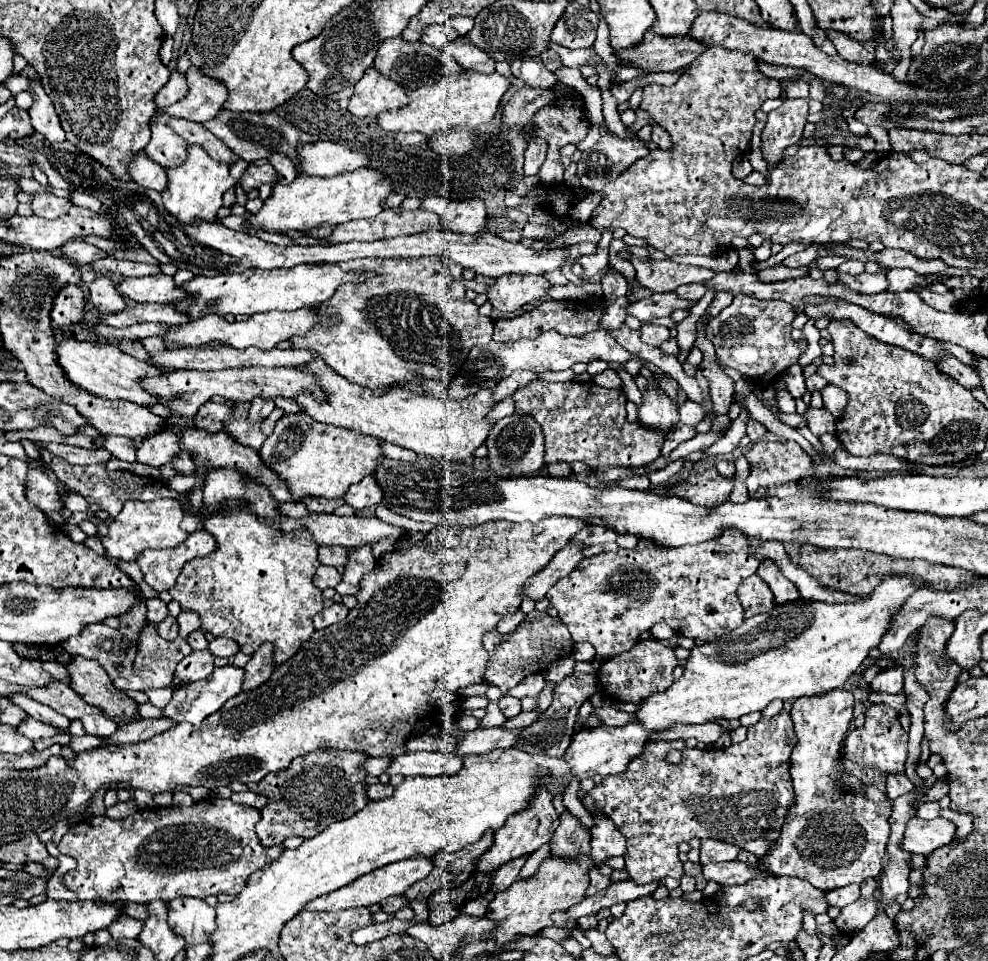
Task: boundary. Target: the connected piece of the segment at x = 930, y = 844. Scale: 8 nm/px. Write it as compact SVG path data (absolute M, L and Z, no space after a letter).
M915 816L909 820L909 826L905 830L903 850L929 856L935 848L949 844L953 840L955 830L957 826L941 816L937 820L921 820Z

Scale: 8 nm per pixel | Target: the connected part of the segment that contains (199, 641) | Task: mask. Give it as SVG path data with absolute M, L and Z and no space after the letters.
M195 630L195 632L191 632L189 636L187 636L187 642L191 644L191 648L193 650L203 650L203 648L207 648L207 638L205 638L205 632L203 630Z

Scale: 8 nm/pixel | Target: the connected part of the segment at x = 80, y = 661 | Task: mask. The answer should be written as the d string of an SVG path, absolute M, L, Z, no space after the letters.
M75 656L67 664L67 672L71 678L69 686L85 698L85 702L101 708L117 724L137 718L137 702L119 690L97 662Z

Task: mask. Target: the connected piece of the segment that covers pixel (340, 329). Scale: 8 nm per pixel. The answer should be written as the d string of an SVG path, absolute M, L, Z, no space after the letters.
M429 256L412 259L361 258L347 262L340 262L338 265L345 272L351 271L357 272L357 274L361 274L361 272L371 272L373 276L367 278L365 282L359 282L359 284L341 284L341 286L335 290L335 294L333 294L331 300L327 300L327 302L323 302L323 304L317 306L317 312L319 312L321 316L329 318L329 326L319 324L317 328L313 328L313 330L309 330L309 332L305 332L305 334L301 334L301 336L293 336L293 338L289 338L289 342L291 342L291 348L313 350L313 352L315 352L317 356L321 356L321 358L323 358L333 370L337 370L341 376L345 376L345 378L351 380L351 382L357 382L357 384L361 384L361 386L367 386L367 388L371 388L373 392L377 392L381 386L397 386L397 384L401 384L401 382L413 380L415 376L439 378L439 380L443 380L443 382L449 382L449 380L455 376L455 372L461 368L463 360L467 358L469 348L475 346L475 344L489 342L491 336L493 336L493 322L491 322L491 318L481 316L481 314L479 314L479 308L477 308L471 300L467 300L467 298L459 298L459 300L457 300L457 298L451 294L451 288L449 288L449 286L451 286L451 282L453 282L453 276L451 276L451 272L449 272L449 266L447 266L441 258L429 258Z

